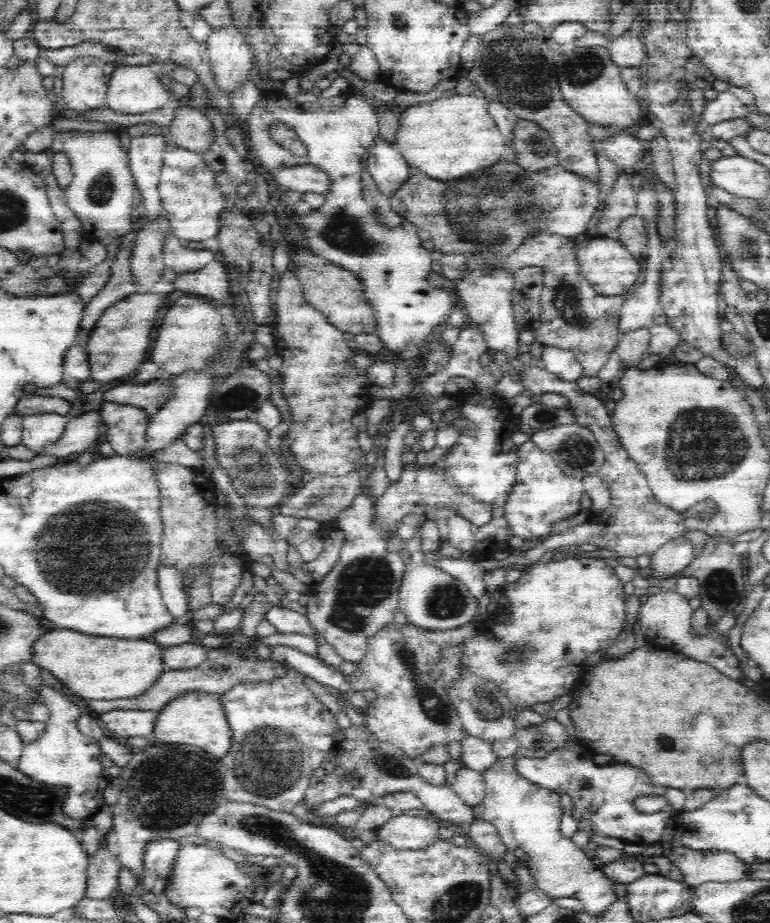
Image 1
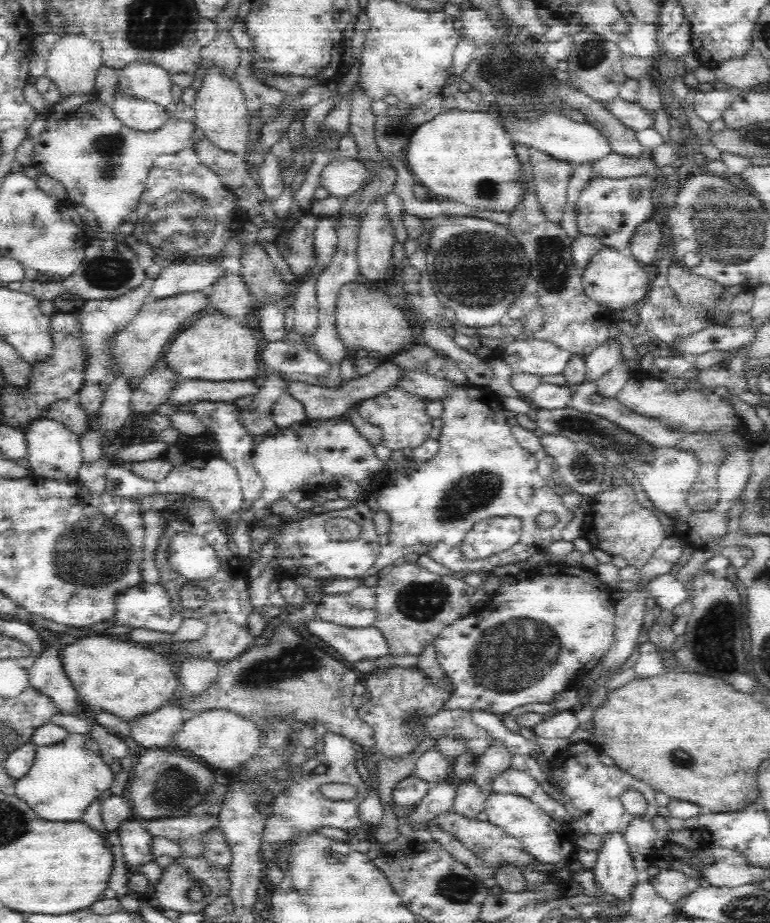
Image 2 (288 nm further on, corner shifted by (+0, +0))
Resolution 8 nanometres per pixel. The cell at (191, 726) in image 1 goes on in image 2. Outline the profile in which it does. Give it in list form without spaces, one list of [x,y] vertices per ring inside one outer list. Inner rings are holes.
[[[204,710],[196,718],[182,724],[182,728],[174,734],[174,746],[184,752],[196,754],[196,758],[208,762],[208,766],[212,766],[214,770],[230,772],[232,768],[242,768],[244,762],[254,758],[254,754],[262,746],[262,738],[264,734],[254,722],[238,716],[232,710]]]

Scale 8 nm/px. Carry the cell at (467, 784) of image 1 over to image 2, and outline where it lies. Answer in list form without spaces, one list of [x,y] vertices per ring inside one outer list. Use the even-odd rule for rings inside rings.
[[[470,778],[456,782],[456,800],[454,800],[454,814],[460,814],[462,818],[476,820],[482,812],[486,812],[486,802],[488,794]]]

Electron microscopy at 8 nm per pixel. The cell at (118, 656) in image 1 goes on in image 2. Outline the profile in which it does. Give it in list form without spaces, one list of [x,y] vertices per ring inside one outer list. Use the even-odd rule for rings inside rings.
[[[90,636],[90,638],[78,638],[78,642],[64,646],[60,650],[62,654],[62,666],[66,672],[66,678],[78,692],[78,696],[92,708],[92,710],[102,710],[118,716],[122,722],[130,722],[134,718],[142,718],[144,714],[152,714],[168,704],[174,704],[176,694],[182,690],[176,666],[168,664],[168,656],[164,656],[160,650],[154,650],[152,646],[140,646],[132,644],[130,640],[124,638],[100,638],[100,636]]]

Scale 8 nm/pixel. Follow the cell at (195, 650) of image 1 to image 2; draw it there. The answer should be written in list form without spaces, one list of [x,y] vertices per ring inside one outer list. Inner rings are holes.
[[[188,658],[180,666],[176,666],[182,690],[188,692],[190,696],[204,694],[214,684],[214,680],[218,678],[220,666],[222,664],[216,664],[212,660],[194,660],[194,658]]]

